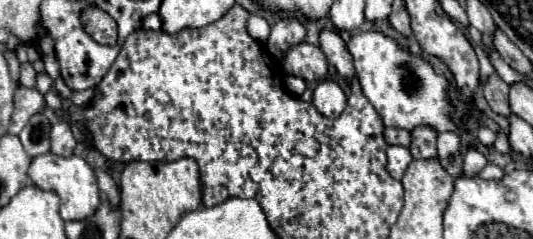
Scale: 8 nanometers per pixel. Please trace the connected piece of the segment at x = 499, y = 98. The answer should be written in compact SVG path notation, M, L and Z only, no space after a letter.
M490 76L488 82L484 84L484 98L488 100L490 108L504 116L504 118L510 118L512 116L512 110L510 110L510 104L508 104L508 84L498 76Z

